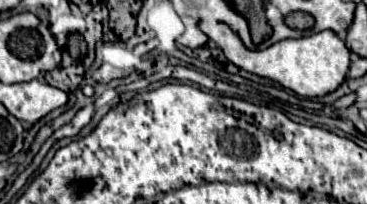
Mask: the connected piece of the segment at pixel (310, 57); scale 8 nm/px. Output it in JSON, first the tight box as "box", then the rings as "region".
{"box":[201,23,349,97],"region":[[[215,23],[215,25],[201,25],[201,31],[213,39],[225,53],[225,57],[237,65],[239,69],[245,69],[249,73],[255,73],[259,77],[273,79],[281,83],[285,89],[295,91],[297,95],[303,97],[319,97],[335,91],[347,75],[349,69],[349,49],[345,43],[331,31],[321,31],[309,37],[299,37],[299,39],[285,39],[279,41],[263,51],[249,51],[241,39],[231,31],[229,25]]]}

